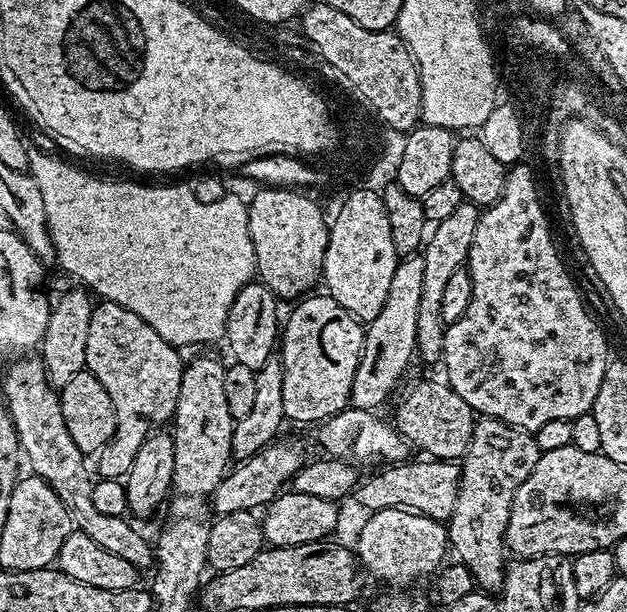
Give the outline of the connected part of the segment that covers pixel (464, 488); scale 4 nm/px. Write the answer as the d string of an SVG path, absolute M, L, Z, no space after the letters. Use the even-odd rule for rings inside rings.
M480 417L473 428L473 440L469 444L466 454L461 459L461 473L459 475L459 495L455 501L455 511L451 513L446 523L447 536L450 545L459 553L458 561L466 566L471 573L472 583L480 591L492 596L498 595L503 589L503 576L505 573L505 539L509 512L513 508L513 496L525 480L529 480L529 472L537 464L540 448L536 439L528 431L518 430L496 418Z

